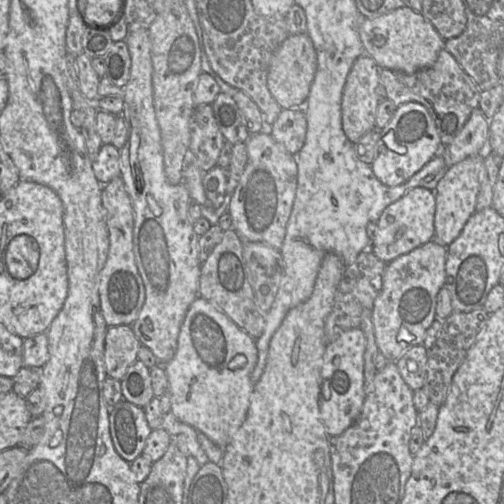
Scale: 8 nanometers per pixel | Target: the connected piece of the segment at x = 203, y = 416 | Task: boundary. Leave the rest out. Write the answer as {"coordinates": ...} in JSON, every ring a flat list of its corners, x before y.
{"coordinates":[[198,296,185,315,173,358,164,365,171,397,171,412,181,422,205,434,214,444,225,448,246,419,253,391,251,373,257,363,255,339,239,328,226,314]]}

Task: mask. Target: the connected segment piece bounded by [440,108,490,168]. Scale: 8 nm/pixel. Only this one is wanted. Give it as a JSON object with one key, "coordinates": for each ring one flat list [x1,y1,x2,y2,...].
{"coordinates":[[479,108,472,111,460,133,450,144,440,149,447,168,469,156,482,155,488,145,489,122]]}

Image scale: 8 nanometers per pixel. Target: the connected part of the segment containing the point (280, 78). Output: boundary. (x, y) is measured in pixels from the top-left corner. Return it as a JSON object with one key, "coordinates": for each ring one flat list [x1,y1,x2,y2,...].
{"coordinates":[[307,34,289,35,277,48,270,61,267,87,282,109,300,107,307,100,317,70,317,56]]}

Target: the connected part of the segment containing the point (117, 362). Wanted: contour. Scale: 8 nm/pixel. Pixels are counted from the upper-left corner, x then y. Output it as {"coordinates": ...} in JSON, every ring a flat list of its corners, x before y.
{"coordinates":[[131,325,108,327,105,337,104,361,108,377,121,380,137,359,141,342]]}

